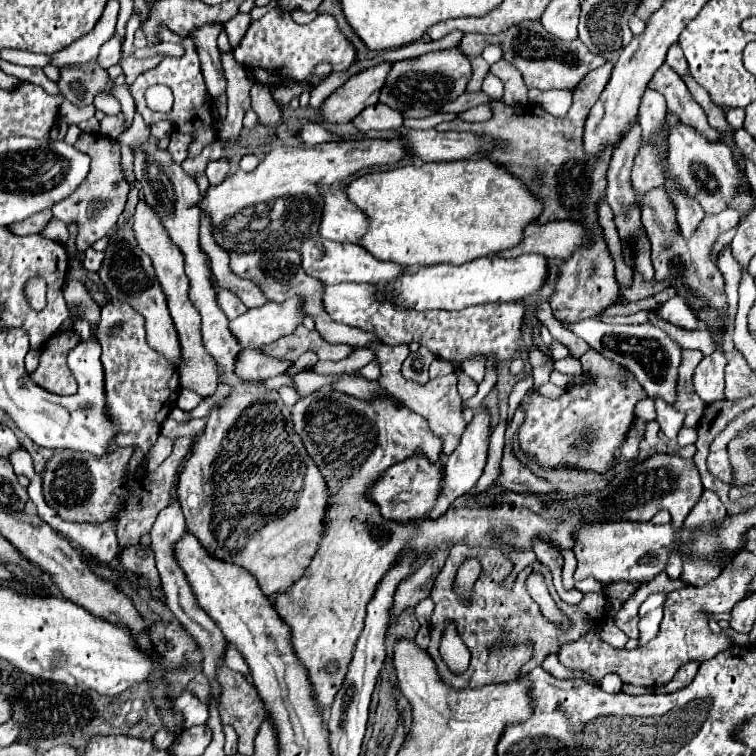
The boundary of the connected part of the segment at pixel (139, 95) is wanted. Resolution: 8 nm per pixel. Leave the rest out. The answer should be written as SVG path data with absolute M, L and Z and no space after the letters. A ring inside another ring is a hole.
M161 26L157 30L157 38L159 38L159 42L177 42L177 44L181 44L185 48L185 54L181 58L165 56L155 68L151 68L151 70L143 72L141 76L137 76L137 80L131 84L131 94L135 98L135 108L141 112L147 126L151 126L155 122L161 122L161 120L169 120L177 132L193 136L193 144L189 146L189 152L187 152L187 158L191 158L191 156L201 154L201 150L205 146L209 146L209 142L217 140L217 120L215 120L213 110L211 110L211 96L205 90L205 80L203 80L203 74L201 74L199 54L197 54L193 38L191 36L181 38L181 36L173 34L167 26ZM153 84L167 84L173 90L175 102L173 102L173 110L169 114L159 114L159 112L153 112L153 110L147 108L145 90Z

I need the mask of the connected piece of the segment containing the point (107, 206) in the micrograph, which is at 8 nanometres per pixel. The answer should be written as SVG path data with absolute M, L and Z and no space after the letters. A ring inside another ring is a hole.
M81 134L81 138L75 144L75 148L81 150L81 152L85 152L91 158L89 178L69 198L61 200L51 210L53 210L53 216L57 220L63 220L65 224L69 224L73 220L77 222L77 226L79 226L77 250L85 252L93 242L97 242L99 238L103 238L113 228L113 222L117 222L117 218L123 212L125 202L127 202L129 184L123 178L121 148L119 148L117 140L107 138L103 134ZM107 222L109 222L109 230L107 230Z

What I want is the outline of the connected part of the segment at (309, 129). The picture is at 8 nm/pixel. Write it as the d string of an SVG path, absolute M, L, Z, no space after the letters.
M303 124L301 126L301 130L297 132L299 134L299 138L301 140L305 140L305 142L311 142L311 144L321 144L321 142L341 142L343 138L335 138L333 134L329 134L323 126L315 126L315 124Z

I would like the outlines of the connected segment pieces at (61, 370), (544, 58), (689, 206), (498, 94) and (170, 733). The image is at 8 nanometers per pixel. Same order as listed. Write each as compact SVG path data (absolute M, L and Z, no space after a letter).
M73 330L59 332L45 342L41 348L41 358L37 370L31 374L33 382L55 394L75 394L77 382L67 368L65 356L79 342Z
M521 22L517 26L511 26L509 30L497 34L497 36L483 36L483 34L465 34L463 40L459 42L461 50L467 54L481 54L481 50L485 46L491 44L499 44L503 50L503 58L507 62L511 62L523 76L523 82L527 88L539 88L539 90L551 90L551 88L559 88L559 90L573 90L581 78L595 70L597 66L605 64L605 58L591 54L589 50L585 50L583 42L573 40L573 42L563 42L555 36L551 36L541 22Z
M671 190L671 192L675 192L675 202L679 204L677 208L679 208L681 236L683 238L691 238L697 232L697 228L699 228L699 224L701 224L701 220L703 220L705 214L703 214L701 206L693 198L689 198L685 194L677 196L677 190Z
M487 74L485 82L483 82L483 92L487 96L491 96L493 100L503 100L503 82L497 76Z
M159 728L157 734L153 736L153 746L161 748L161 750L167 750L171 746L171 742L175 740L175 730L167 730L167 728Z

